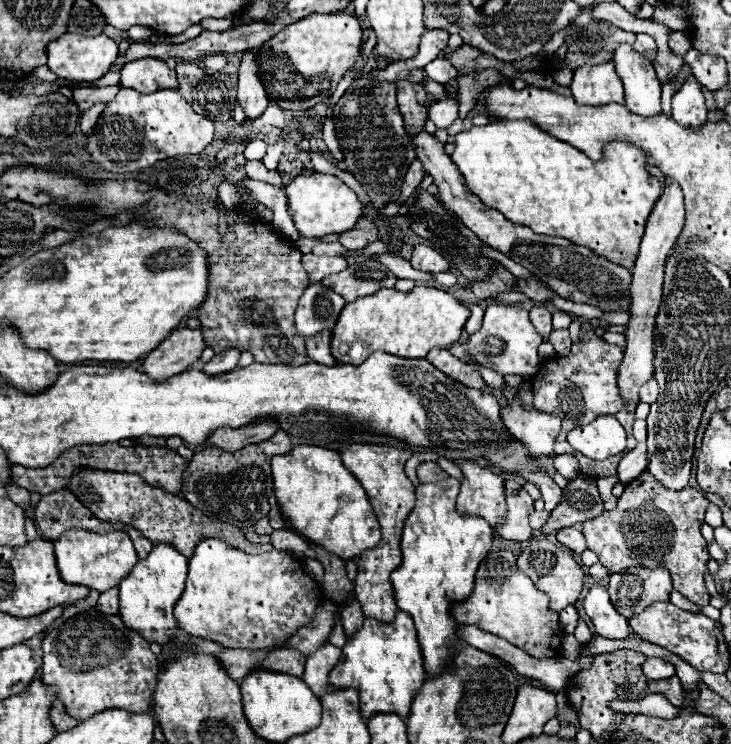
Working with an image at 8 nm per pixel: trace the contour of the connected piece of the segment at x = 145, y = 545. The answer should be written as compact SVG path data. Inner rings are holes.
M125 527L125 531L129 533L129 537L131 537L131 541L133 541L135 549L137 549L139 559L145 559L145 557L149 555L149 551L153 549L153 543L147 541L143 535L139 535L139 531L135 531L135 529L131 529L131 527Z

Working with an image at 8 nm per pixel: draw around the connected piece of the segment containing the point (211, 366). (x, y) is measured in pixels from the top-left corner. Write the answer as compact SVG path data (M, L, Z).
M225 351L223 355L215 355L205 367L203 371L207 375L221 375L221 373L229 373L237 367L237 361L239 361L239 351Z

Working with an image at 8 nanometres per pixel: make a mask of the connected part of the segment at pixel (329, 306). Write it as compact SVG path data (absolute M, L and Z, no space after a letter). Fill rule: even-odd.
M313 283L309 285L301 299L295 313L295 327L303 337L311 337L321 329L333 329L345 301L333 289Z

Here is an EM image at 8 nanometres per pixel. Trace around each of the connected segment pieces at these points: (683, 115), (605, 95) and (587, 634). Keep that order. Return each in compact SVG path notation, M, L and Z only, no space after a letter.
M691 71L683 87L673 95L673 119L691 131L699 131L707 123L707 107L701 93L701 83L691 75Z
M603 63L603 65L583 65L575 69L573 73L573 83L571 83L571 95L579 105L607 105L607 103L623 103L623 83L619 75L615 73L613 63Z
M579 615L579 622L574 635L581 645L586 645L592 638L592 633L581 615Z

